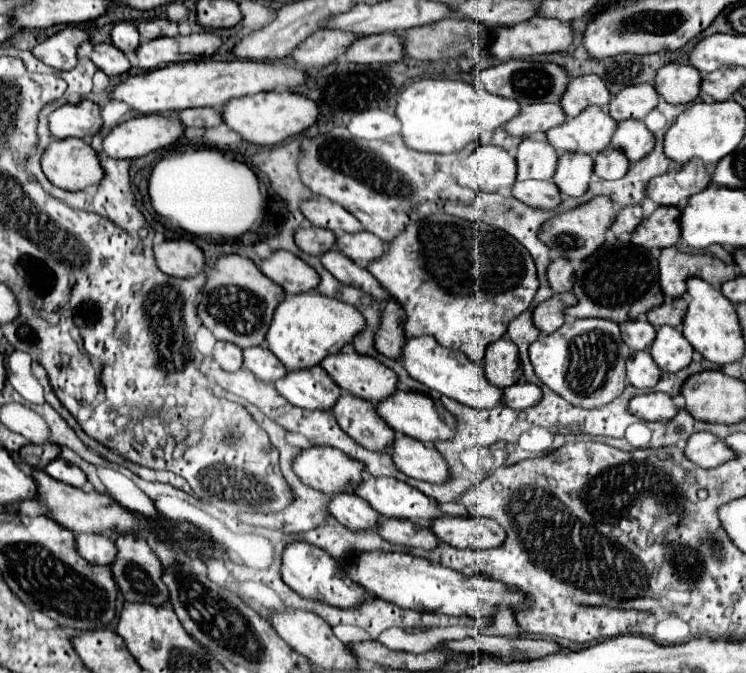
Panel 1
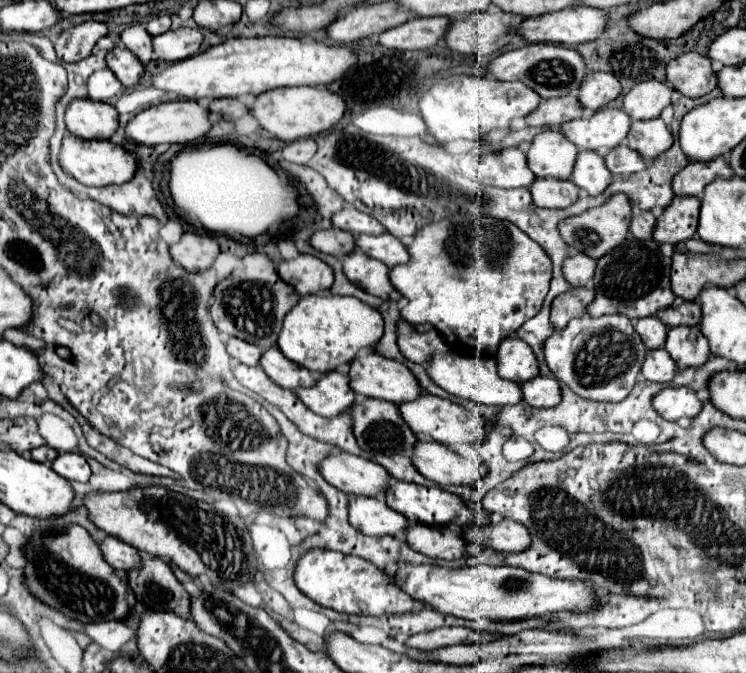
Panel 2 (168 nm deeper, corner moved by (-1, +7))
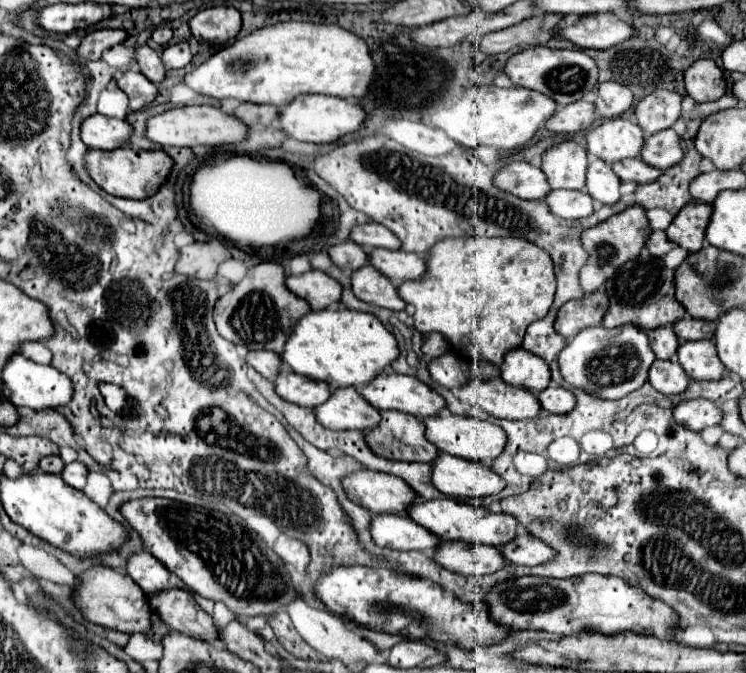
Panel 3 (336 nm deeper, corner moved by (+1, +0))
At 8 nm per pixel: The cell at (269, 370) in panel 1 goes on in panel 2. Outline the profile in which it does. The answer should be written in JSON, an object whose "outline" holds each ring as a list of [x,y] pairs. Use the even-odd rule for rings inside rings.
{"outline":[[[278,348],[264,350],[260,356],[260,366],[278,386],[284,386],[290,390],[316,382],[314,376],[306,368],[288,360]]]}

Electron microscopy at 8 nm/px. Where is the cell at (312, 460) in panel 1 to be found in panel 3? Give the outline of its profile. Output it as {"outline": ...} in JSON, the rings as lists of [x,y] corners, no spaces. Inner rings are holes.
{"outline":[[[362,469],[344,479],[348,497],[370,513],[402,513],[414,505],[414,489],[388,473],[376,473]]]}

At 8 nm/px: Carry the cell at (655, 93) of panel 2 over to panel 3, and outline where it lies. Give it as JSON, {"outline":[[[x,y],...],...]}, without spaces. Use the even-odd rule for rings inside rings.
{"outline":[[[654,91],[636,105],[638,125],[646,131],[646,137],[672,127],[680,119],[682,95],[672,91]]]}

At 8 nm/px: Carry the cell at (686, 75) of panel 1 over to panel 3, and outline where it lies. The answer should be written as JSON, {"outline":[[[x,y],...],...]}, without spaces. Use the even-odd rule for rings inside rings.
{"outline":[[[712,59],[694,61],[684,73],[684,81],[688,95],[698,103],[716,101],[726,93],[726,77]]]}

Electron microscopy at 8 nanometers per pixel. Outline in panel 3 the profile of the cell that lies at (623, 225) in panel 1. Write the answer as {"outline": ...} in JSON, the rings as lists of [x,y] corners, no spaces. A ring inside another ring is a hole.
{"outline":[[[654,231],[646,243],[646,249],[654,255],[654,257],[664,257],[670,249],[674,249],[676,243],[672,243],[668,237],[664,239],[664,231]]]}

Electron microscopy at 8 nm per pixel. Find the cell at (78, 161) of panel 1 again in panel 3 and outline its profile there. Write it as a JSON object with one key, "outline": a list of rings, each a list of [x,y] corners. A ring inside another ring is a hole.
{"outline":[[[120,147],[114,151],[88,151],[86,155],[86,165],[92,175],[92,179],[110,195],[116,197],[128,197],[128,199],[146,199],[154,195],[168,179],[172,171],[172,157],[164,153],[162,149],[158,151],[136,151],[132,147]]]}

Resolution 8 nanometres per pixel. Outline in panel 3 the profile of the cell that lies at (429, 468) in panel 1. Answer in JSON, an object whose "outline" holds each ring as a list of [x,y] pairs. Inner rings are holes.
{"outline":[[[442,453],[432,465],[432,483],[438,491],[450,497],[488,497],[500,493],[506,483],[490,467],[472,461]]]}

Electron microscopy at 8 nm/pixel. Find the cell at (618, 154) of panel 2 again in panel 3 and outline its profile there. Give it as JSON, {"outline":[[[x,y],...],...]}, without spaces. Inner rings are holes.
{"outline":[[[624,159],[622,163],[614,163],[612,169],[622,181],[632,181],[632,183],[638,183],[638,185],[652,183],[654,179],[658,179],[662,175],[660,169],[650,167],[642,159]]]}

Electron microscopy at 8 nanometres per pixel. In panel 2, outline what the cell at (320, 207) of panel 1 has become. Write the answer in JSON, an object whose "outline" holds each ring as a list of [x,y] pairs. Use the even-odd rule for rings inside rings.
{"outline":[[[344,206],[332,216],[332,226],[348,230],[352,234],[382,234],[384,226],[372,216],[356,210],[354,206]]]}

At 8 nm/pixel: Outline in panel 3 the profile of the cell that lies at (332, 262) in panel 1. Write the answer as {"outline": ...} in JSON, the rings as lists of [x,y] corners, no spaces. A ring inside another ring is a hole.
{"outline":[[[366,265],[352,273],[352,289],[354,295],[366,303],[392,311],[406,309],[406,301],[398,295],[398,289],[392,285],[392,281],[386,279],[372,265]]]}

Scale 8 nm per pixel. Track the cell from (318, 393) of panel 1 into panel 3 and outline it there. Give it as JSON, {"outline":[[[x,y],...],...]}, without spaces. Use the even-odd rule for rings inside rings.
{"outline":[[[354,387],[336,389],[332,397],[314,411],[326,429],[370,431],[380,423],[380,411],[362,399]]]}

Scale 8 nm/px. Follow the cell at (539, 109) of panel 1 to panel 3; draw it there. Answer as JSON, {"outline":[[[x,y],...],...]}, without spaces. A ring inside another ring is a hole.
{"outline":[[[576,101],[566,107],[560,107],[552,119],[548,119],[546,129],[554,133],[578,133],[592,127],[592,123],[598,119],[594,103],[588,101]]]}

